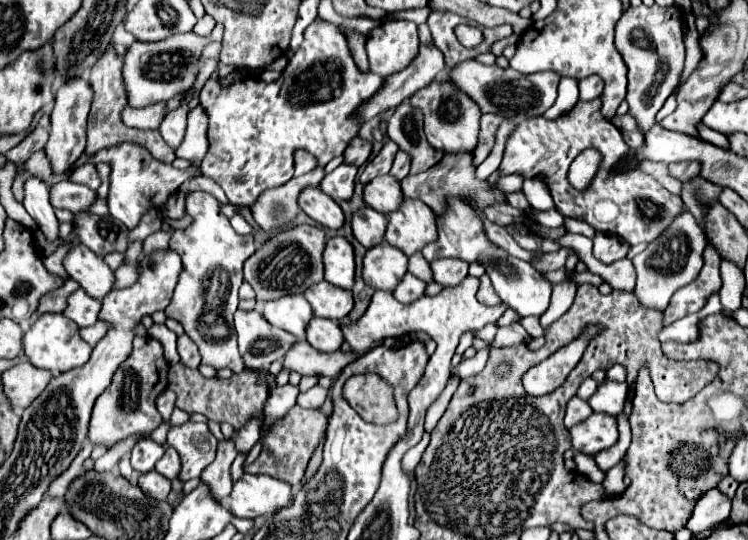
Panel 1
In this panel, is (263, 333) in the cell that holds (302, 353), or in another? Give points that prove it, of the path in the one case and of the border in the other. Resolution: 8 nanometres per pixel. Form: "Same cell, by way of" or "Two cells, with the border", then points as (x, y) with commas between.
Two cells, with the border (282, 361), (284, 361), (284, 357), (288, 354), (288, 351), (292, 349), (292, 347), (296, 345), (298, 341)

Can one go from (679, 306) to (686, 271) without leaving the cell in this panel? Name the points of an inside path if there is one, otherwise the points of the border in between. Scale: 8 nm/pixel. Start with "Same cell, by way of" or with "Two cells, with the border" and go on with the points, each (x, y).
Two cells, with the border (664, 311), (667, 309), (673, 294), (676, 294), (677, 290), (688, 286), (701, 273), (706, 246)

